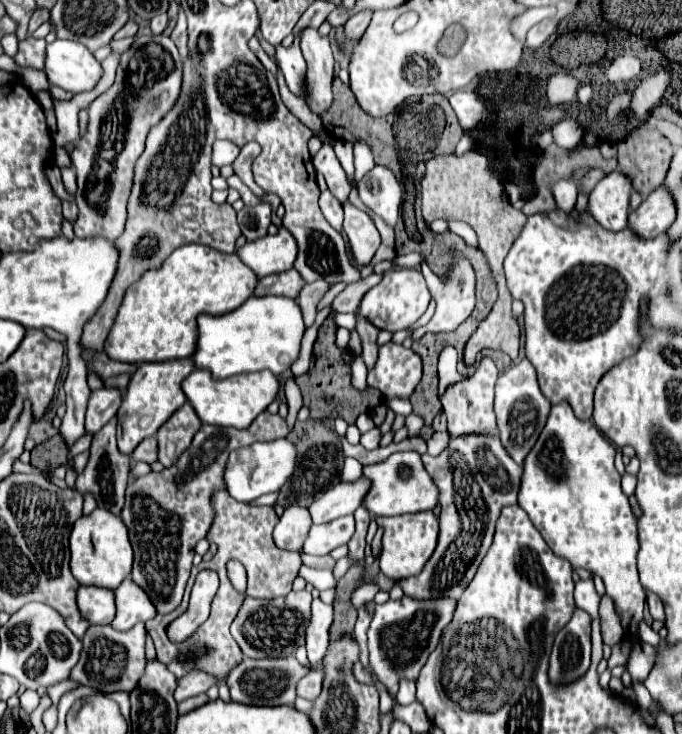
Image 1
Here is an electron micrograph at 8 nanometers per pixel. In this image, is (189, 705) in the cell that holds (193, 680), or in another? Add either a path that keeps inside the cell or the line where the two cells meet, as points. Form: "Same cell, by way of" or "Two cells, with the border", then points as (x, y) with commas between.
Two cells, with the border (177, 704), (180, 704), (182, 701), (185, 701), (186, 699), (197, 697), (201, 694), (206, 694)

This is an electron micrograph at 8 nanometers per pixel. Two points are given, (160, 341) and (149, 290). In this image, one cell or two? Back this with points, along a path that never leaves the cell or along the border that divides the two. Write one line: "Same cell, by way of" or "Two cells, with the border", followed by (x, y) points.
Same cell, by way of (165, 337), (161, 321)

